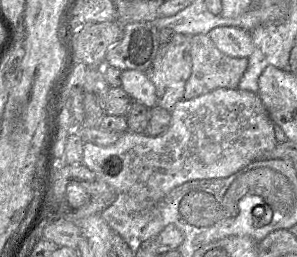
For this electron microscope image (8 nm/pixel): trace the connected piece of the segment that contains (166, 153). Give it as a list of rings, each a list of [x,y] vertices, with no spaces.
[[[216,89],[207,94],[192,98],[182,99],[171,110],[171,125],[166,133],[163,135],[152,137],[147,134],[125,132],[121,137],[110,146],[98,146],[91,142],[85,142],[83,147],[83,162],[86,167],[93,171],[98,177],[109,184],[118,193],[126,193],[139,200],[162,200],[171,190],[184,184],[188,181],[202,180],[202,179],[218,179],[226,178],[248,164],[260,160],[265,154],[273,150],[279,142],[276,139],[275,124],[271,120],[262,100],[257,93],[236,89]]]

